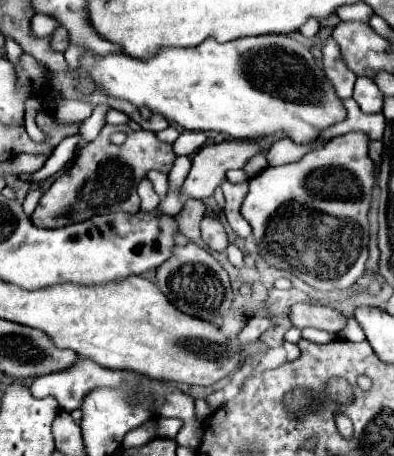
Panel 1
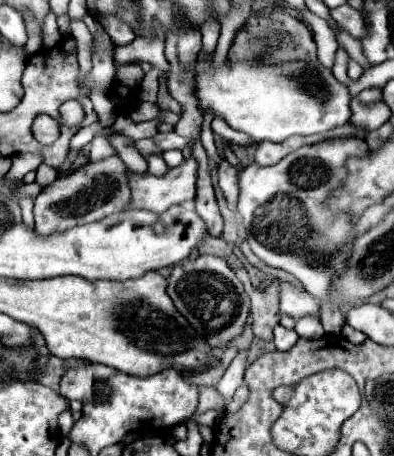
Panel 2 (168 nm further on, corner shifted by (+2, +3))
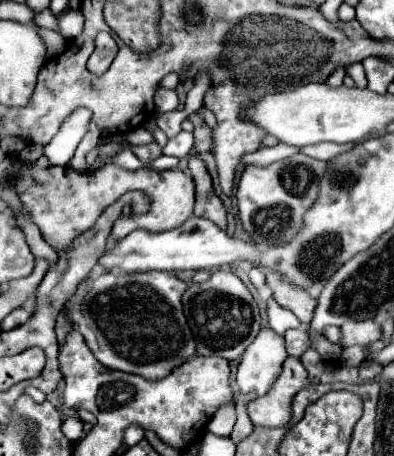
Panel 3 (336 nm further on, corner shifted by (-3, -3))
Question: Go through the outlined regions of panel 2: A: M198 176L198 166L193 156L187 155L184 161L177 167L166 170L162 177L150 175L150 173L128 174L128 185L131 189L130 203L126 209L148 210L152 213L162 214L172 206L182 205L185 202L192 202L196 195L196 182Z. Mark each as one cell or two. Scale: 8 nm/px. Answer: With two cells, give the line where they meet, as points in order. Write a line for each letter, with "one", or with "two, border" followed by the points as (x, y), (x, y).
A: one

